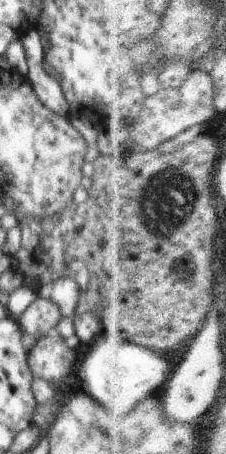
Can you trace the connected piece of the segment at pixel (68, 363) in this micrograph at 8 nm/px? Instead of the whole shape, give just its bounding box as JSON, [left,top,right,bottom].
[26,335,80,386]

